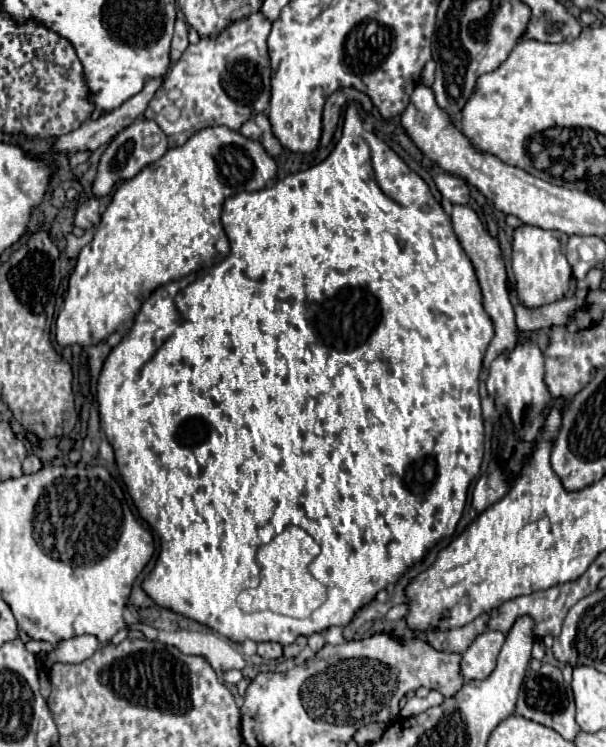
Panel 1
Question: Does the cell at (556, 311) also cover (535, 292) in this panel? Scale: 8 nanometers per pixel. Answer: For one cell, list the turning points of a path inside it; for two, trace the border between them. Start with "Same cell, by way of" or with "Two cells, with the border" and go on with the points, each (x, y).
Two cells, with the border (512, 280), (513, 284), (515, 284), (519, 300), (529, 308), (538, 308), (551, 302), (559, 301), (570, 291)

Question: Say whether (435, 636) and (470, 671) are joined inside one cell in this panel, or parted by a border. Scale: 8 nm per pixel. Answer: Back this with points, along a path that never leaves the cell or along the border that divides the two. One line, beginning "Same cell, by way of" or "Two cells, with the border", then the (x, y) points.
Two cells, with the border (462, 655), (469, 649), (469, 646), (471, 646), (471, 644), (475, 641), (475, 638), (477, 638), (479, 634), (482, 634), (487, 629)

